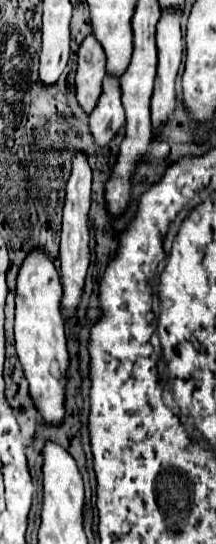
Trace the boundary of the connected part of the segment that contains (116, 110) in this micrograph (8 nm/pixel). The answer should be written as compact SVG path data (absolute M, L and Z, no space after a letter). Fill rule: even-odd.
M111 73L103 79L103 93L97 101L97 107L89 115L91 133L97 145L105 147L111 137L125 125L125 113L121 105L121 85L119 79Z

